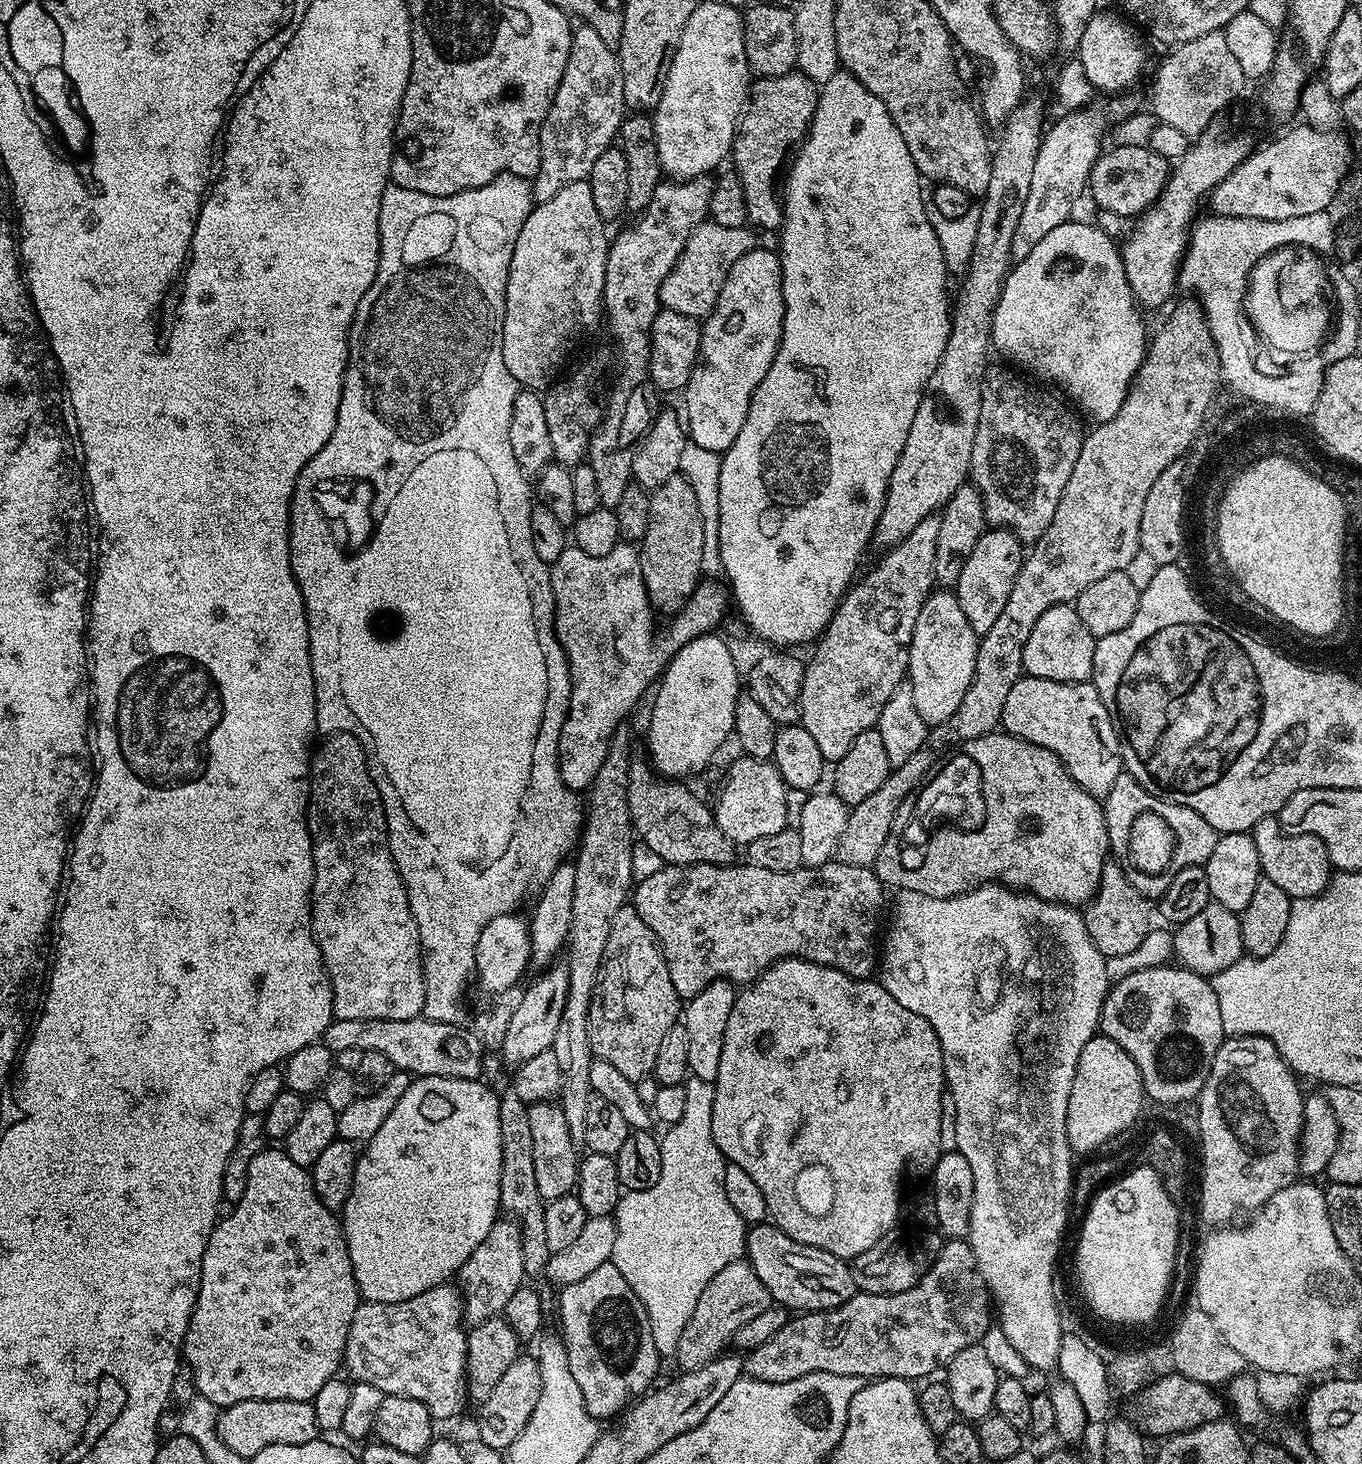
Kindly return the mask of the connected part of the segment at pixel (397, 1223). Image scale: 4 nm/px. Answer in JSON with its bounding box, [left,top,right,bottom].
[342,1076,502,1302]

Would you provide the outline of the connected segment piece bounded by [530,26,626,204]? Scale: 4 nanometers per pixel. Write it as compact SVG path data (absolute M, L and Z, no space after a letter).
M587 26L577 27L572 33L570 58L566 58L566 70L562 70L562 82L558 82L552 105L546 114L546 122L542 122L540 165L530 180L533 201L536 204L550 202L550 198L554 198L554 194L558 194L562 186L570 186L570 182L587 180L590 170L594 170L594 162L605 150L613 147L625 115L626 105L617 53L610 46L606 46L606 42L602 42L598 30Z

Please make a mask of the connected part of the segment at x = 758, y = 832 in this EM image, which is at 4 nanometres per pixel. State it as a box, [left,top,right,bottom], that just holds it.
[714,754,790,846]

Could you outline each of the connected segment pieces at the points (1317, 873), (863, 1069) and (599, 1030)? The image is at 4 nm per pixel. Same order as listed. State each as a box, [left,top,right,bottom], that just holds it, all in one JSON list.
[[1250,816,1334,900],[712,958,946,1262],[589,902,682,1082]]

